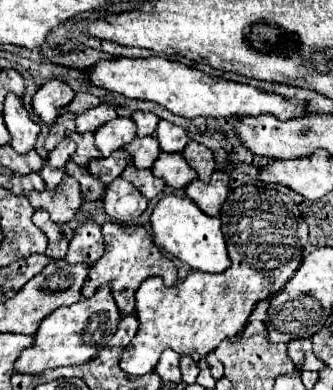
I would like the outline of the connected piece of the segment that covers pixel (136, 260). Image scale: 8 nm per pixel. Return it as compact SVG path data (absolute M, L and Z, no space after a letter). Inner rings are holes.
M108 222L102 226L102 236L106 240L106 252L104 256L92 264L90 274L86 278L86 284L82 288L82 296L90 298L102 284L110 284L114 292L114 300L122 314L134 312L134 294L138 286L149 276L160 276L166 287L175 285L178 281L178 270L170 258L166 258L160 248L154 244L150 230L138 224L114 224Z

